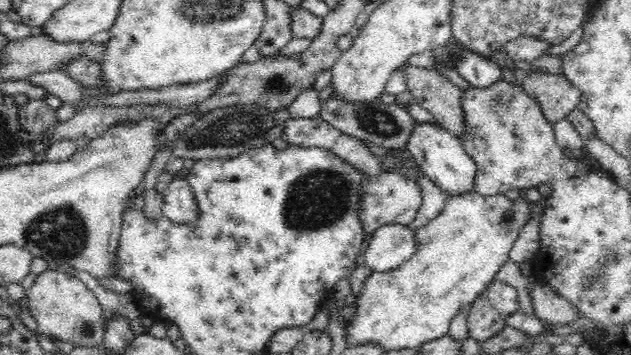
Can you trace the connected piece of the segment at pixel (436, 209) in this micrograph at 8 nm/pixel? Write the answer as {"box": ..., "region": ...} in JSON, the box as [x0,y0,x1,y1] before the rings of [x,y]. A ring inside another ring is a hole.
{"box":[409,174,449,230],"region":[[[420,174],[418,180],[419,188],[421,189],[422,202],[419,208],[419,213],[416,218],[409,224],[412,230],[426,226],[433,218],[436,218],[442,209],[449,196],[436,186],[433,180],[430,180],[426,174]]]}

